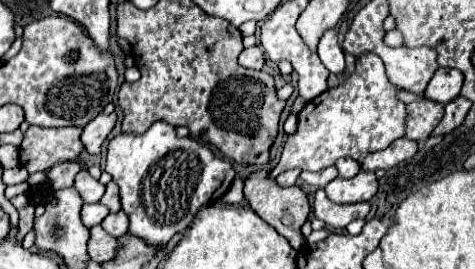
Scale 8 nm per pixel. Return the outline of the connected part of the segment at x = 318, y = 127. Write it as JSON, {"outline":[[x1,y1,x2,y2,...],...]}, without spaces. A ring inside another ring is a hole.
{"outline":[[377,54,357,58,355,70,341,86,329,88,303,106,299,112,299,128,293,136,287,136,281,160,271,176,279,176,289,168,319,172,333,166,335,160,343,156,361,162,363,156,387,148,397,138,405,136,407,106,397,98,397,92,399,88,389,84,385,64]]}

